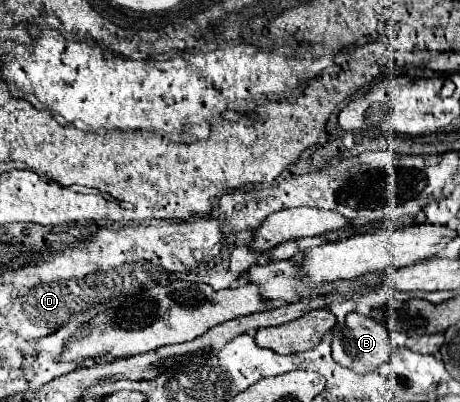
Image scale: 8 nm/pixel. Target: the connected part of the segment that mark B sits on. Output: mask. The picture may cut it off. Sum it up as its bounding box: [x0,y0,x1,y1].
[332,312,396,374]

